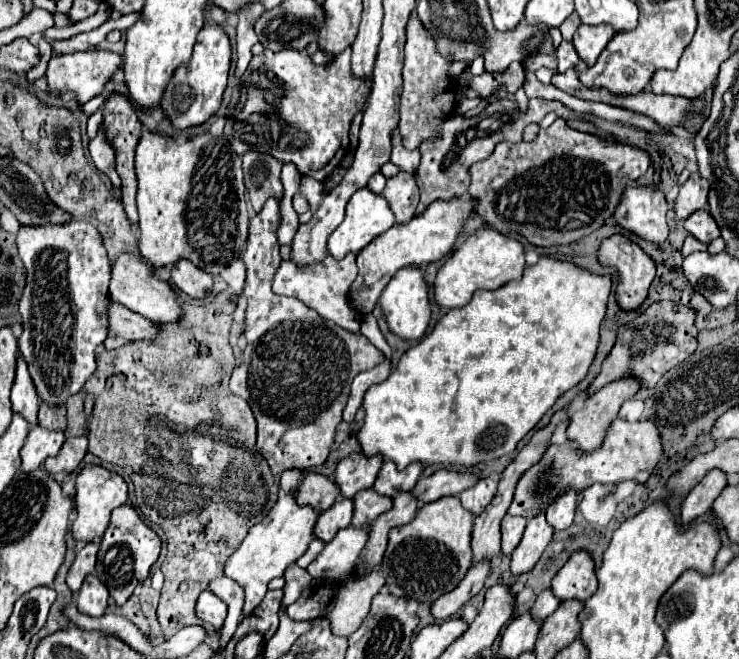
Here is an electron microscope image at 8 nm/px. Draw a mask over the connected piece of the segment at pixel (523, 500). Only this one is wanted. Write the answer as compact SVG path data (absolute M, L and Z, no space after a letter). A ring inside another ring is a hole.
M614 419L610 433L606 435L606 441L602 447L598 447L594 453L574 453L570 449L570 443L552 445L548 447L546 455L538 461L538 465L530 467L518 481L514 501L508 509L510 515L522 515L522 517L534 517L536 513L546 511L546 505L554 497L560 497L566 493L566 489L578 489L584 491L586 487L594 483L620 483L626 479L636 479L638 483L644 483L658 461L664 457L664 445L658 431L658 425L652 421L624 421Z

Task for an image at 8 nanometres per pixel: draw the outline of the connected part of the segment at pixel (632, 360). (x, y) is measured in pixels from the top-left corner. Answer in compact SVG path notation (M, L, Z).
M656 301L656 303L652 303L644 313L640 313L636 319L632 319L630 323L626 323L626 325L622 325L622 327L618 329L618 339L616 339L610 355L604 359L600 375L598 375L598 377L594 379L594 383L586 389L586 393L590 395L590 393L598 391L600 387L604 387L604 385L608 385L608 383L612 383L612 381L618 381L618 379L622 379L622 377L634 377L634 379L638 377L638 381L640 381L644 387L654 387L664 373L668 373L674 365L682 363L684 359L688 359L688 357L696 351L696 345L698 345L698 343L696 343L696 337L694 337L694 333L692 333L692 329L694 329L694 319L696 319L696 311L692 311L692 309L686 307L686 305L678 305L678 303L674 303L674 301Z

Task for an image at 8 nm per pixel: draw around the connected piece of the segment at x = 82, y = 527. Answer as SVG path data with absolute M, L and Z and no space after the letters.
M84 465L84 469L76 477L76 519L72 523L72 535L76 541L92 541L98 535L106 531L106 525L110 521L112 509L118 505L124 505L128 499L128 483L118 475L102 465Z

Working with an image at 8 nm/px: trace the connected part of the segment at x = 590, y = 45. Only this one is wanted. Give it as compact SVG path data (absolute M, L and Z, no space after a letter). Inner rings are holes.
M580 25L580 29L574 33L574 47L578 55L584 59L584 63L590 67L600 57L602 49L608 45L608 41L614 35L614 27L604 25Z

